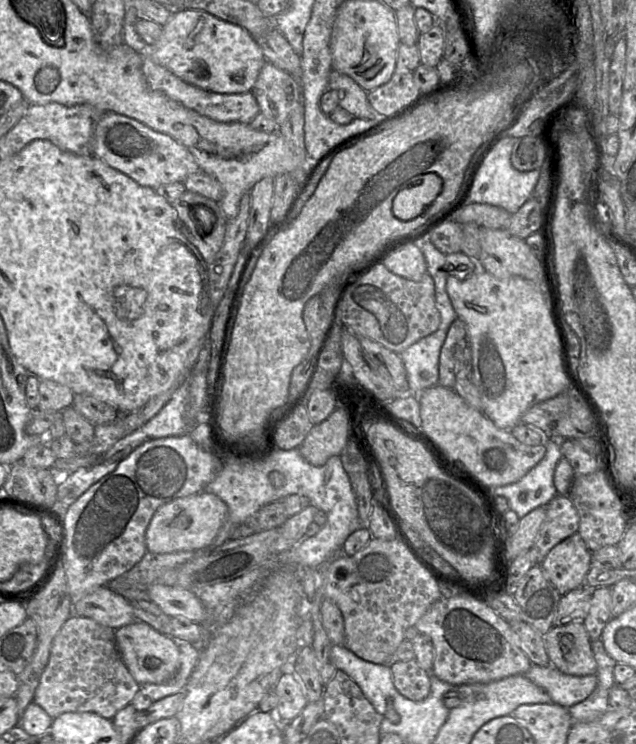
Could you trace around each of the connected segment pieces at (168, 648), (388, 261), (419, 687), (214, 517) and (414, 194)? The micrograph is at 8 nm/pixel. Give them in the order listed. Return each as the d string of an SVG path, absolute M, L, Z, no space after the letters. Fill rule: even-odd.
M135 620L115 630L116 645L123 662L139 685L163 684L180 668L180 652L171 636L164 635L147 623Z
M411 241L395 248L383 261L384 265L398 276L421 281L427 273L427 263L419 243Z
M415 659L398 661L390 665L395 688L412 701L422 701L431 690L430 676Z
M201 491L162 505L154 513L145 533L147 552L164 554L193 551L208 546L228 518L226 503L213 493Z
M424 173L411 179L393 200L393 214L402 221L421 215L437 198L442 189L442 179L436 173Z

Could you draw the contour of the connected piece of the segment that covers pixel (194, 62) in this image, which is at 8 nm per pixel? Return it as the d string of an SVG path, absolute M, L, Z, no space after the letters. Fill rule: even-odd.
M172 10L172 13L158 42L149 45L149 56L155 63L207 91L222 94L252 91L267 60L246 29L203 10Z

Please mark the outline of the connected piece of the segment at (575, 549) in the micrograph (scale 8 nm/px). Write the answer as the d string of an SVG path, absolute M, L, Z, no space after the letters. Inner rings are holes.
M578 532L555 545L541 562L547 578L564 595L585 585L592 552Z

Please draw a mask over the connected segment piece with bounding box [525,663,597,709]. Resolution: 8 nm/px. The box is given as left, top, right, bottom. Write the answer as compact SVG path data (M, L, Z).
M531 663L525 676L541 687L553 703L567 709L587 699L597 687L596 675L568 675L551 665L541 667Z

